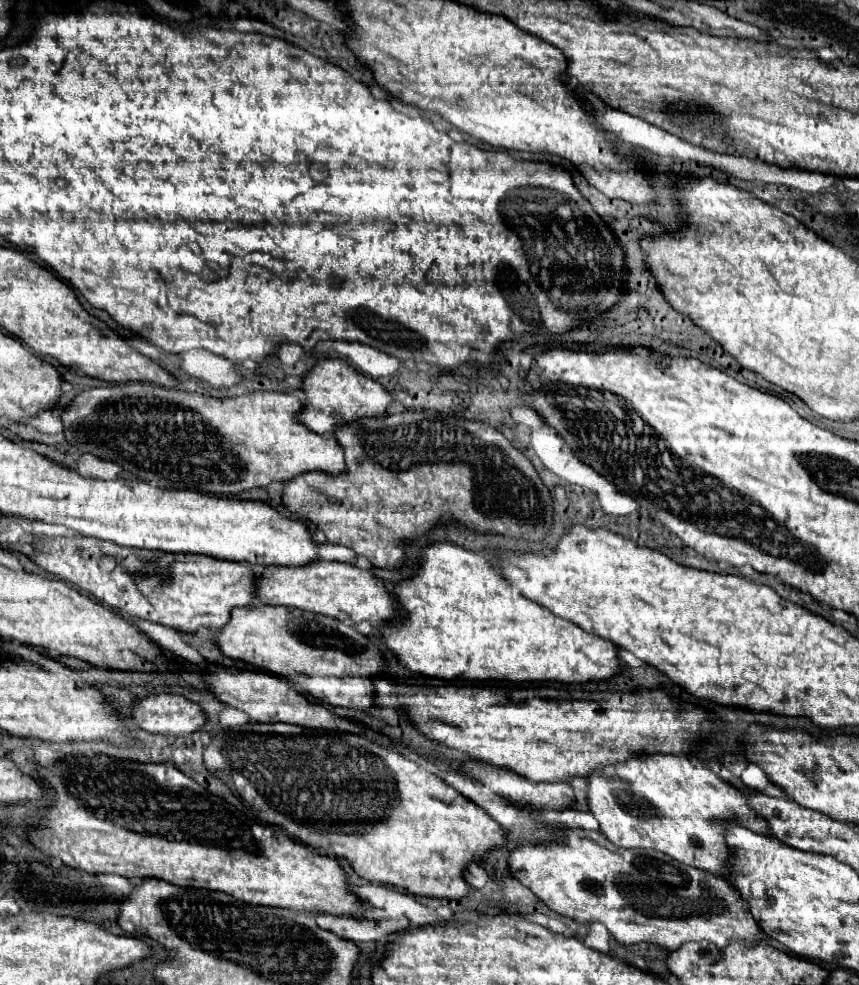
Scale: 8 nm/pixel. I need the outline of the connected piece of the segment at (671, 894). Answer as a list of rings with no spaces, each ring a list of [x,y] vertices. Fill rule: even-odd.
[[[574,828],[564,832],[562,844],[522,846],[512,854],[510,870],[518,878],[518,882],[528,886],[550,910],[582,924],[600,922],[622,946],[644,942],[672,952],[686,942],[708,940],[716,944],[716,948],[724,950],[732,942],[742,942],[750,948],[766,940],[766,934],[760,928],[758,920],[752,916],[748,902],[728,880],[712,876],[708,872],[700,872],[698,868],[688,868],[658,850],[616,848],[600,832]]]

